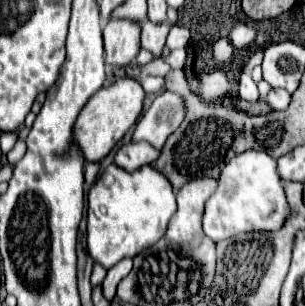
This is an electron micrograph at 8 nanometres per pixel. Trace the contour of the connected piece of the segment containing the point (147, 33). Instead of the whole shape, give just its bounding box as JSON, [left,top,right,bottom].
[142,21,168,59]

